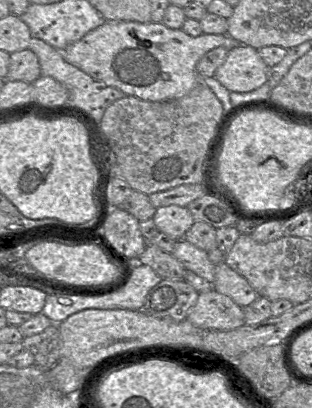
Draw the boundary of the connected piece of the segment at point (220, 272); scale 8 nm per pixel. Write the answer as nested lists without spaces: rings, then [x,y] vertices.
[[[224,261],[216,265],[213,289],[230,297],[241,307],[246,307],[259,298],[248,281]]]

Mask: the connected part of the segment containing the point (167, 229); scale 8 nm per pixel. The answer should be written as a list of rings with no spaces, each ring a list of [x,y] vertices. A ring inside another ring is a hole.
[[[169,205],[156,208],[152,218],[159,230],[173,239],[183,239],[186,231],[193,225],[194,218],[187,207]]]

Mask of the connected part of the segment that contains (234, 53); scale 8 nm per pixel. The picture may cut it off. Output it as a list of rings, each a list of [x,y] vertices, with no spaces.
[[[238,45],[229,50],[214,78],[229,92],[248,93],[266,82],[267,67],[257,49]]]

